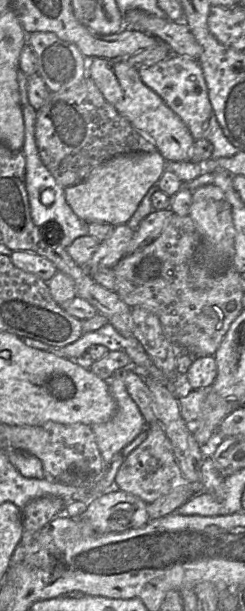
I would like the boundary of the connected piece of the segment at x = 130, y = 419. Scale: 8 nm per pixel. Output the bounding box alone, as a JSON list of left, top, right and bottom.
[92,371,147,468]

